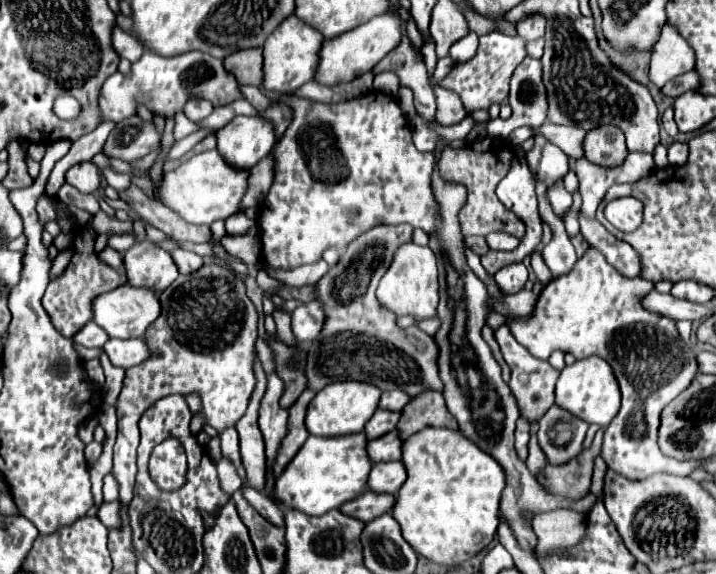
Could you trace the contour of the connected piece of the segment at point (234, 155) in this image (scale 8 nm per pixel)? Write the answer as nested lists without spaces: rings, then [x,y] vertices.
[[[261,115],[235,117],[215,135],[217,149],[227,159],[227,163],[243,169],[257,165],[277,141],[275,125]]]

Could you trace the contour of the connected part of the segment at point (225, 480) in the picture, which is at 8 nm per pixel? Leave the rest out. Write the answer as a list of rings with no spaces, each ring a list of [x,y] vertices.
[[[221,459],[221,461],[217,463],[217,473],[219,473],[219,481],[221,481],[223,493],[231,497],[231,495],[241,487],[241,481],[239,481],[239,477],[237,477],[233,465],[231,465],[229,461]]]

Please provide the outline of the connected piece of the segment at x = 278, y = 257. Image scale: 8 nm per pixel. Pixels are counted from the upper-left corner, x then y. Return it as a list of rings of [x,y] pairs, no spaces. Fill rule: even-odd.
[[[371,91],[337,105],[319,105],[299,97],[283,97],[293,107],[293,121],[277,141],[275,183],[263,201],[259,225],[263,229],[263,261],[277,269],[315,263],[327,247],[347,247],[351,239],[379,223],[409,223],[433,235],[441,225],[439,203],[431,191],[435,153],[415,149],[411,129],[391,95]]]

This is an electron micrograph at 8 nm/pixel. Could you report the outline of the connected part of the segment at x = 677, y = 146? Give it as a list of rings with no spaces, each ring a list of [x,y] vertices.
[[[675,141],[675,143],[669,147],[669,161],[671,161],[671,165],[685,165],[685,163],[687,163],[687,157],[689,157],[689,147],[687,147],[687,143]]]

